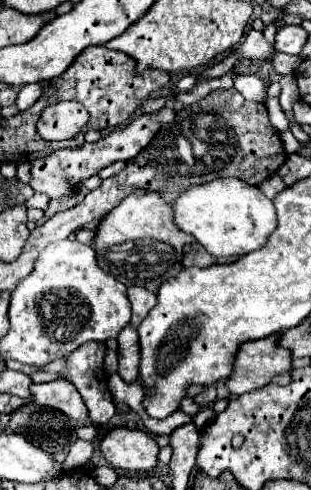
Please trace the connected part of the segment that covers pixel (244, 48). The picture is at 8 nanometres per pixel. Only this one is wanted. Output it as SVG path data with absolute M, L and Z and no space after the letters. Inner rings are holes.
M251 29L249 35L245 37L245 41L235 49L231 51L223 61L207 67L201 77L197 77L197 81L201 79L213 79L213 77L223 77L231 67L235 67L239 61L243 59L261 59L261 61L271 61L275 49L273 45L263 37L261 31L255 31Z

